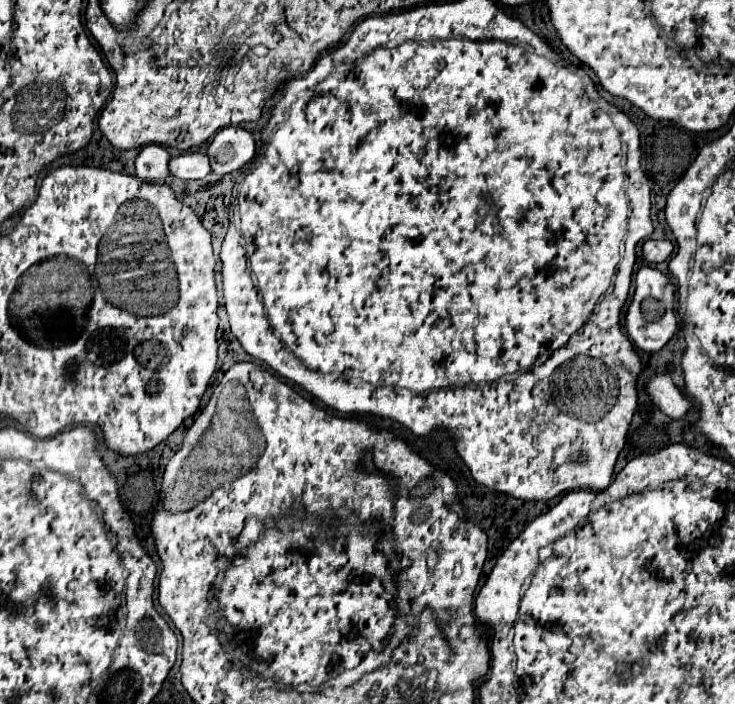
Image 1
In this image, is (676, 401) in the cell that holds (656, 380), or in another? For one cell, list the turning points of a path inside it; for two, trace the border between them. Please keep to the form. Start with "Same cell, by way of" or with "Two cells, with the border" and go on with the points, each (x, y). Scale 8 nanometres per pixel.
Same cell, by way of (667, 390)

